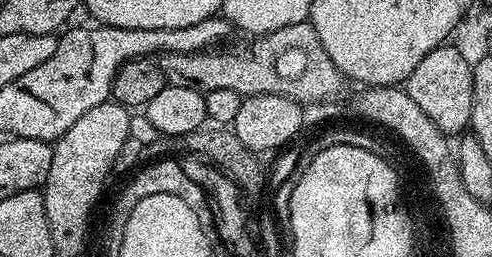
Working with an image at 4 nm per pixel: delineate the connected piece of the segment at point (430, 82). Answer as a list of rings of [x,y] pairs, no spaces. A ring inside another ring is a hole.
[[[451,43],[438,45],[413,71],[407,76],[405,88],[409,99],[437,123],[442,133],[448,135],[459,135],[471,124],[473,115],[473,75],[471,70],[472,62],[467,62],[467,57],[459,49],[454,49]],[[463,129],[463,130],[462,130]],[[455,133],[455,134],[454,134]]]

